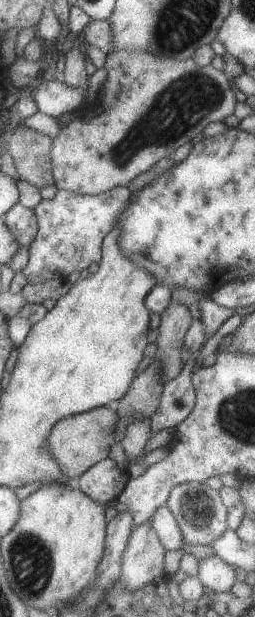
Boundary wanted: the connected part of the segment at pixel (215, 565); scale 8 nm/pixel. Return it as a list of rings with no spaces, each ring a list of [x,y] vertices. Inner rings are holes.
[[[215,555],[199,559],[198,579],[204,588],[220,593],[229,591],[237,582],[235,569]]]

